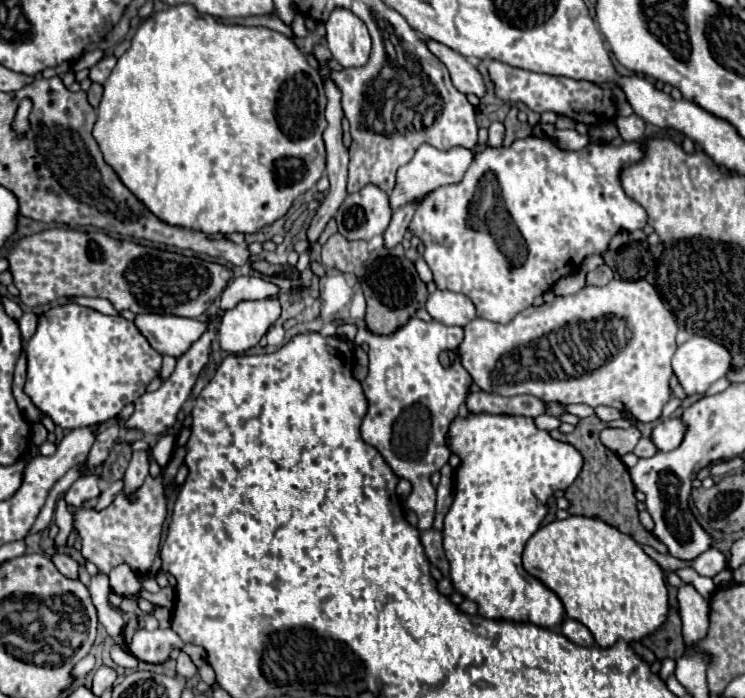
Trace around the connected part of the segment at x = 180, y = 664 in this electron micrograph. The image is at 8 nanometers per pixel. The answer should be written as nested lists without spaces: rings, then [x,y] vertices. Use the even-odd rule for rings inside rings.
[[[185,652],[179,654],[179,658],[177,658],[177,672],[181,676],[185,676],[186,679],[190,679],[197,673],[197,667],[189,658],[189,654],[185,654]]]

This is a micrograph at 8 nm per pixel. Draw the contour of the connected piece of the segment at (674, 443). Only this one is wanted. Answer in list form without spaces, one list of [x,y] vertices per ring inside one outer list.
[[[669,418],[659,422],[651,432],[651,442],[661,452],[675,450],[683,440],[683,422],[679,418]]]

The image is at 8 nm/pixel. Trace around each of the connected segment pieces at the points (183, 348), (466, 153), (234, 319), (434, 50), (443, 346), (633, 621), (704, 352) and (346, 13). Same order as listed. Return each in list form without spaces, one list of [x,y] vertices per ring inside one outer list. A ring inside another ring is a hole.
[[[143,314],[135,318],[137,328],[147,336],[149,344],[159,352],[167,356],[179,358],[189,350],[189,346],[199,340],[203,334],[205,322],[193,320],[193,318],[181,318],[181,316],[155,316],[155,314]]]
[[[421,144],[417,154],[413,156],[413,160],[397,170],[395,188],[389,192],[389,206],[393,210],[397,210],[399,206],[421,200],[423,196],[427,196],[429,192],[433,192],[439,186],[459,182],[463,178],[463,174],[467,172],[471,160],[473,160],[473,152],[463,148],[463,146],[455,146],[451,150],[439,150],[439,148],[431,146],[431,144]]]
[[[245,300],[221,316],[219,344],[229,354],[241,354],[259,344],[261,336],[279,318],[279,300]]]
[[[425,40],[425,44],[431,50],[431,54],[437,56],[447,66],[447,70],[451,74],[451,82],[459,92],[475,94],[479,98],[485,94],[483,78],[477,72],[477,68],[473,66],[473,62],[469,62],[465,56],[457,54],[455,50],[451,50],[445,44],[439,44],[435,40]]]
[[[411,318],[389,336],[377,336],[365,326],[361,326],[355,336],[355,342],[369,346],[369,374],[361,382],[369,406],[361,424],[361,438],[381,452],[399,478],[413,484],[407,508],[417,514],[419,530],[433,526],[435,488],[429,476],[441,470],[451,456],[447,432],[473,384],[459,360],[449,368],[443,368],[439,362],[441,350],[455,350],[459,340],[463,340],[463,328],[445,326],[435,320],[423,322],[419,318]]]
[[[569,516],[565,520],[553,520],[551,524],[541,526],[525,544],[523,568],[559,596],[567,616],[585,624],[601,648],[609,648],[617,640],[641,640],[643,636],[655,632],[665,622],[669,612],[667,586],[661,566],[643,552],[641,544],[605,524],[601,518]]]
[[[693,336],[683,346],[679,346],[673,356],[673,372],[687,394],[703,394],[729,370],[729,350],[705,336]]]
[[[335,8],[325,22],[325,32],[331,56],[343,68],[367,64],[371,38],[367,26],[351,10]]]

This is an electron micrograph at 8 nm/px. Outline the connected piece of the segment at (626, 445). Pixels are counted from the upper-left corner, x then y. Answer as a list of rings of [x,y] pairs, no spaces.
[[[629,426],[625,430],[623,428],[603,428],[599,438],[609,450],[619,452],[619,456],[623,456],[635,448],[635,444],[641,438],[641,432],[635,426]]]

